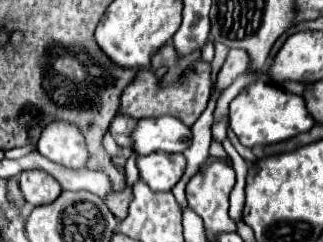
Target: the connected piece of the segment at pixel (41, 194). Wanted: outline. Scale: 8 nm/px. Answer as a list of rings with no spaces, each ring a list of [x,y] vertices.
[[[24,171],[20,175],[20,189],[30,207],[54,203],[62,193],[60,183],[44,171]]]

